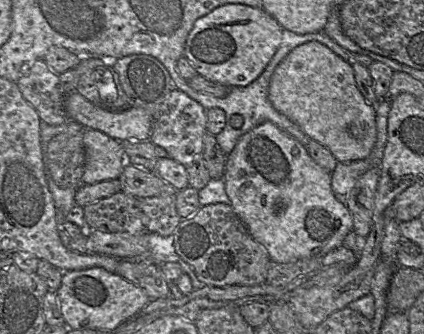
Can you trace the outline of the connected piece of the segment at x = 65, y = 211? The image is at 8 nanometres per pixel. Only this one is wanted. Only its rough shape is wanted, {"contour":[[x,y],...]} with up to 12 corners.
{"contour":[[45,168],[59,221],[87,232],[84,209],[76,204],[76,188],[61,187]]}

